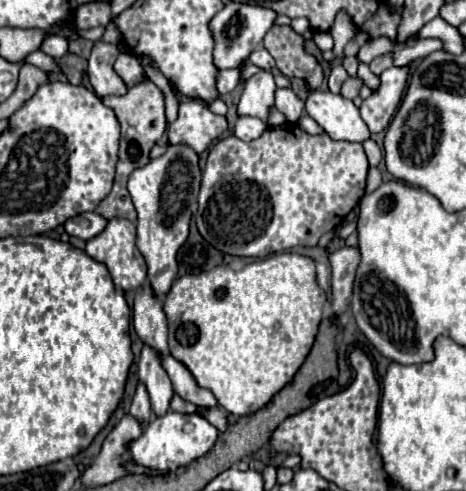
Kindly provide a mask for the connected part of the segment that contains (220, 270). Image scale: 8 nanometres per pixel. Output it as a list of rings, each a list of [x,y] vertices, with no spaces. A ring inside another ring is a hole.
[[[290,252],[255,260],[240,272],[234,272],[228,266],[216,266],[200,274],[176,278],[170,292],[164,296],[164,312],[170,324],[170,354],[190,370],[198,386],[216,396],[224,410],[234,416],[248,416],[266,406],[270,398],[294,378],[314,344],[324,302],[326,292],[316,284],[314,262]],[[180,324],[194,324],[198,328],[194,344],[184,346],[176,340],[176,328]]]

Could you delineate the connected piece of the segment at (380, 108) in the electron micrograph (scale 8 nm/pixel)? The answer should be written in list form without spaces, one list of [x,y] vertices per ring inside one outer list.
[[[408,68],[384,70],[380,74],[380,80],[382,80],[380,88],[362,102],[360,114],[372,134],[384,132],[386,126],[390,124],[390,120],[400,104],[400,98],[402,98],[404,86],[406,86],[406,78],[408,78]]]

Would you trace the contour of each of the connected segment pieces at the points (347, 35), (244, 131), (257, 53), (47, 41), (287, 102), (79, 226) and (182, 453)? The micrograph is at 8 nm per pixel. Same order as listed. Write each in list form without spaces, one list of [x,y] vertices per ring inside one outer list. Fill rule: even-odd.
[[[340,12],[340,14],[336,16],[336,22],[334,22],[330,34],[332,34],[332,38],[334,38],[334,48],[332,48],[334,60],[330,62],[330,66],[334,68],[334,66],[342,64],[342,58],[344,58],[344,46],[348,44],[350,38],[356,36],[356,30],[354,30],[352,22],[348,20],[348,16],[346,16],[344,12]]]
[[[240,116],[234,124],[234,136],[244,140],[244,142],[250,142],[250,140],[256,140],[268,126],[260,120],[260,118],[254,118],[254,116]]]
[[[256,48],[250,54],[250,62],[256,64],[256,66],[260,66],[262,70],[270,70],[274,66],[274,58],[272,58],[272,54],[266,48]]]
[[[52,34],[52,36],[44,38],[44,42],[42,42],[40,50],[42,50],[44,54],[52,56],[54,60],[60,60],[60,58],[62,58],[62,56],[68,52],[68,42],[66,42],[62,36]]]
[[[278,88],[275,92],[274,105],[286,116],[286,121],[296,123],[300,118],[304,101],[291,88]]]
[[[82,212],[80,216],[70,218],[64,228],[70,236],[82,238],[82,240],[92,240],[106,228],[106,218],[100,216],[98,212]]]
[[[168,410],[164,416],[150,420],[142,436],[128,442],[126,452],[130,454],[132,464],[138,464],[150,470],[158,470],[158,472],[174,472],[202,458],[204,454],[208,454],[212,446],[216,444],[218,434],[220,432],[200,414],[178,414],[178,412]]]

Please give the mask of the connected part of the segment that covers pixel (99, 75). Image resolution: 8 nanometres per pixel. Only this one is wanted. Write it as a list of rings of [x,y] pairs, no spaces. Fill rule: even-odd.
[[[100,40],[94,42],[94,48],[88,60],[88,80],[98,96],[126,92],[126,84],[112,68],[116,58],[118,58],[118,48],[114,44],[104,44]]]

